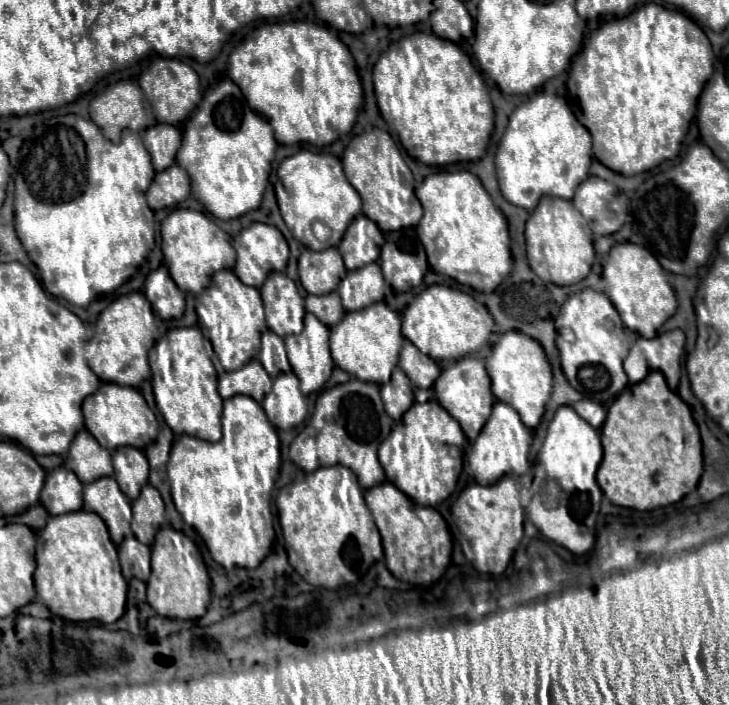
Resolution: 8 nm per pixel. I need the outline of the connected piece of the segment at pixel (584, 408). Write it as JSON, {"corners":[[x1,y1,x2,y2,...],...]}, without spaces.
{"corners":[[581,399,581,401,577,401,575,405,573,405,573,409,589,423,589,425,593,425,595,429,599,429,601,425,603,425,603,421,605,421,605,407,601,405,601,403,597,403,597,401,591,401,591,399]]}

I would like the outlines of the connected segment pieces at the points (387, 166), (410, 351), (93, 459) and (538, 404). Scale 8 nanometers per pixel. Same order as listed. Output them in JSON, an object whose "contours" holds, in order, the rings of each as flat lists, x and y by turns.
{"contours":[[[371,129,353,137,351,143,345,147,341,161,349,183,363,199,363,213,371,221,375,221,381,231,415,227,421,221,423,209,413,191,413,175,411,175,411,187,405,185,401,175,401,167,405,167,405,161,401,157,399,147,395,145,395,141,387,131]],[[407,341,401,349,399,367,411,379,413,387,419,387,419,389,429,389,435,383,435,379,439,377,437,363,431,357,423,355,413,343,407,343]],[[87,429,75,435,69,449,69,457,73,461,73,471,75,475,79,475,81,483,91,483,99,477,113,475,111,453,101,447]],[[517,331,503,333,501,339,495,343,485,367,487,367,489,379,491,379,491,393,499,401,515,407,519,411,523,423,529,429,535,429,545,413,545,403,549,401,551,387,553,387,551,365,545,357,543,347,539,345,539,341,531,339,529,335,517,333]]]}

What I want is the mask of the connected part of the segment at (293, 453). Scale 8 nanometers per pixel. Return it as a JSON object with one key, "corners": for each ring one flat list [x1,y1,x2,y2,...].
{"corners":[[351,377,347,383,320,392,310,420,291,443,289,457,303,471,315,471,317,467,336,464,345,465,357,475,359,485,369,489,385,481,383,467,375,457,377,447,389,435,391,425,393,421,385,413,383,401,379,397,379,385,363,383]]}

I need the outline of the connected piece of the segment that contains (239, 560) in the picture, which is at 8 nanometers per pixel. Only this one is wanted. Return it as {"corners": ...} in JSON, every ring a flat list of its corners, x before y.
{"corners":[[235,395,223,403,223,437,217,443,205,443,197,437,181,435,173,447,167,463,171,481,171,495,183,521,203,537,211,557,225,569,233,567,257,567,263,557,272,550,275,532,273,528,271,495,275,479,279,475,281,456,280,441,275,427,269,423,263,407,247,395]]}

